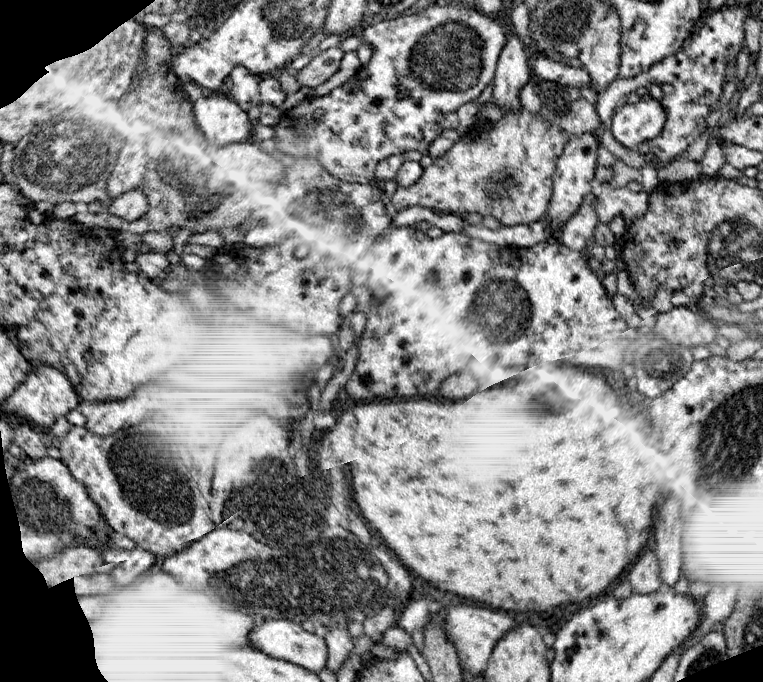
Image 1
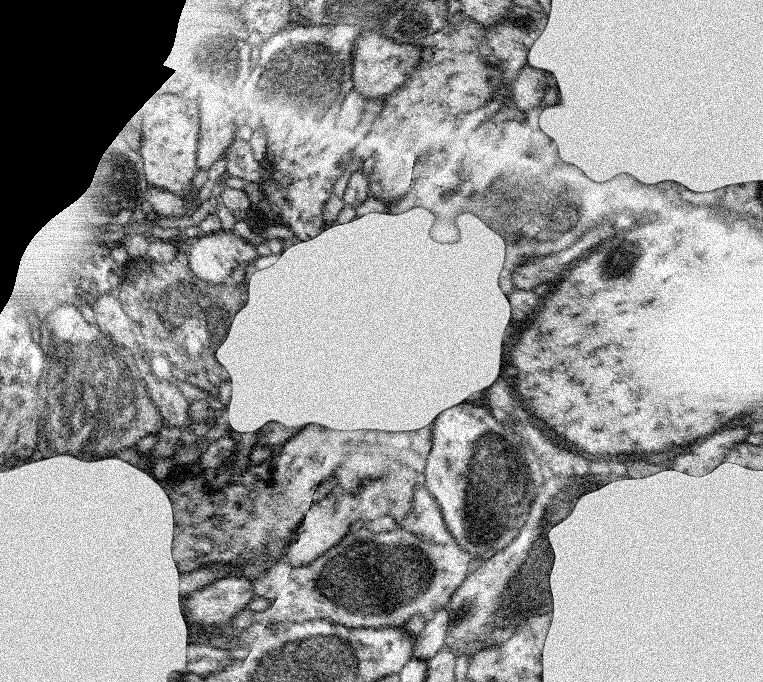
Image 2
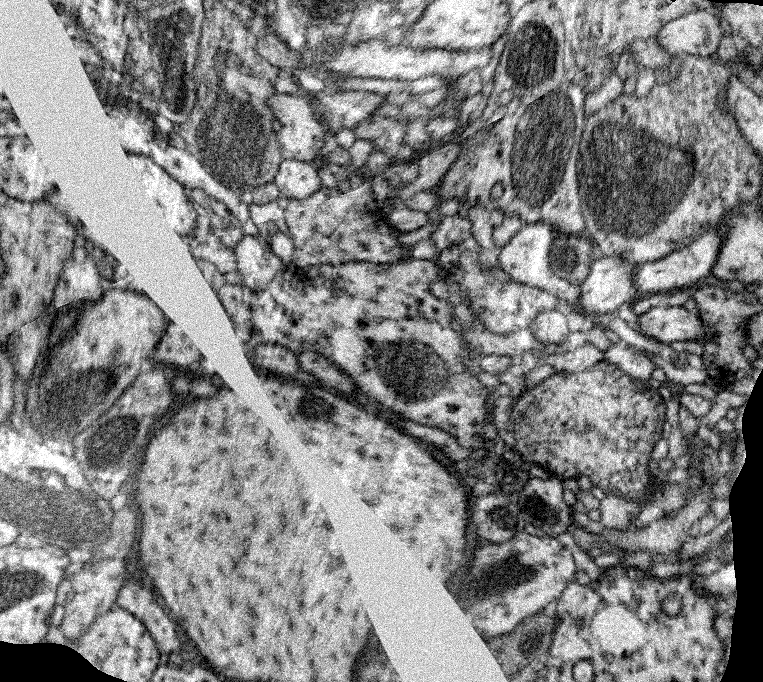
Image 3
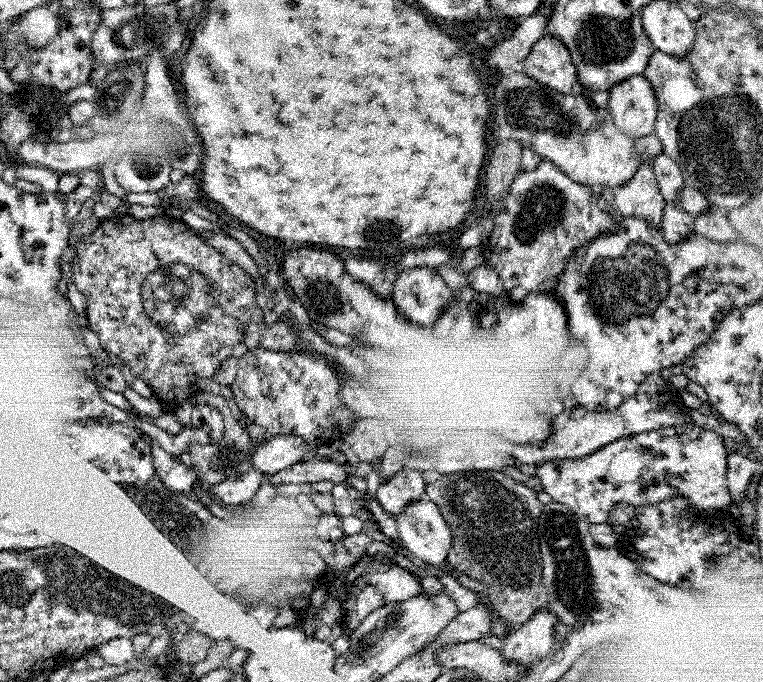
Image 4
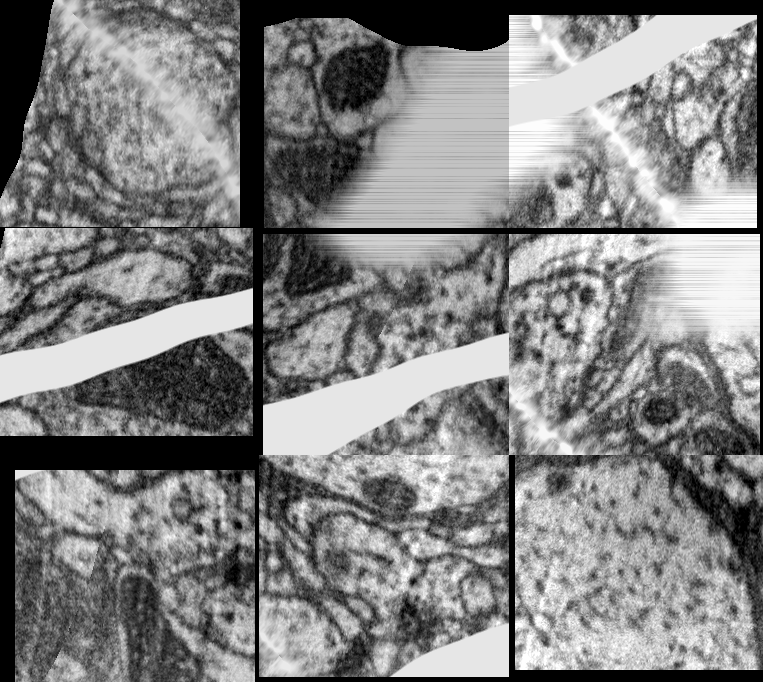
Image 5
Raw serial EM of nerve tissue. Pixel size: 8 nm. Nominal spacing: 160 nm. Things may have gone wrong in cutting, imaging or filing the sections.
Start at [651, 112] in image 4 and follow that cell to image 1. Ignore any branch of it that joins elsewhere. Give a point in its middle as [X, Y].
[285, 640]

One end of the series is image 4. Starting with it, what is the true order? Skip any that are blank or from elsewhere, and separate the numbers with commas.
4, 5, 3, 2, 1

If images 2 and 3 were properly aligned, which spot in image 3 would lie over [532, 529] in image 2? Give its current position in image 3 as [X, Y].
[30, 457]

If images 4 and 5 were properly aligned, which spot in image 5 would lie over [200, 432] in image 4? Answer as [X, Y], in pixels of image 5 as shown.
[232, 258]

